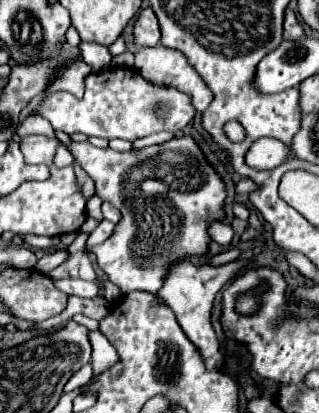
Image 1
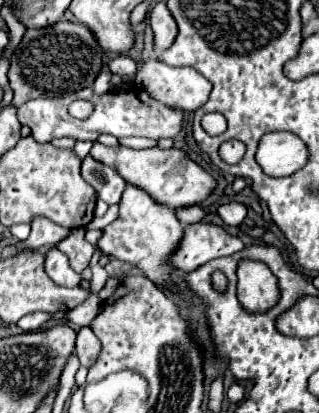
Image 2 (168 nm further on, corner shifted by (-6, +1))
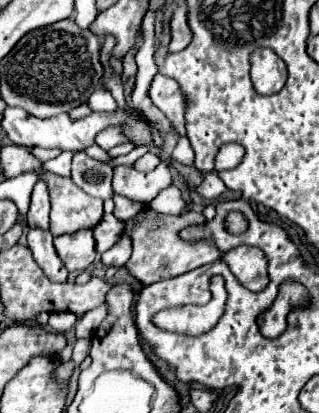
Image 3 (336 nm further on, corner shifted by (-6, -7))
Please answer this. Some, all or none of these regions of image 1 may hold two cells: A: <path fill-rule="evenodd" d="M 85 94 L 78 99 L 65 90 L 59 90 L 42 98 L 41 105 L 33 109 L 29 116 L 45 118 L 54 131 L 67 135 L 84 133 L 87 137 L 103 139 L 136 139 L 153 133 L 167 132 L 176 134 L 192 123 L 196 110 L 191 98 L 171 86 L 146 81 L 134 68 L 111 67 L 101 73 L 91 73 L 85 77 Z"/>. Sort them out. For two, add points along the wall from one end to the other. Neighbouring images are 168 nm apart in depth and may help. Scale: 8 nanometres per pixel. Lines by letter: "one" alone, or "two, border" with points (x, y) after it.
A: one

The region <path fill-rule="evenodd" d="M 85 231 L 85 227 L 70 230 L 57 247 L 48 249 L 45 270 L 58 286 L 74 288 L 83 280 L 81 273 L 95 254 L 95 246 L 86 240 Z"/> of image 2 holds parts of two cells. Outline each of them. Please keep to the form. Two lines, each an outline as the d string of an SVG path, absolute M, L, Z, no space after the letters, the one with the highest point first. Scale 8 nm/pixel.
M85 227L70 230L64 240L60 241L56 247L63 252L64 256L67 256L71 268L78 274L88 268L95 254L95 246L86 240L85 231Z
M56 247L48 249L45 270L55 284L64 288L74 288L83 280L83 276L71 268L67 256L64 256L63 252Z

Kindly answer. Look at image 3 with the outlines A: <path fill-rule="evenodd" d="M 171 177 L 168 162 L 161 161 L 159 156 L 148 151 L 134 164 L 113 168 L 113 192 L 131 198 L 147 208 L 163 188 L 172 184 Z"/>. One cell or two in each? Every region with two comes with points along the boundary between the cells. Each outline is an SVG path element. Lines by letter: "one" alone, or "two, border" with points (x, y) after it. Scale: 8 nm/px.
A: two, border (161, 162), (149, 170), (140, 170), (135, 168), (134, 164)

